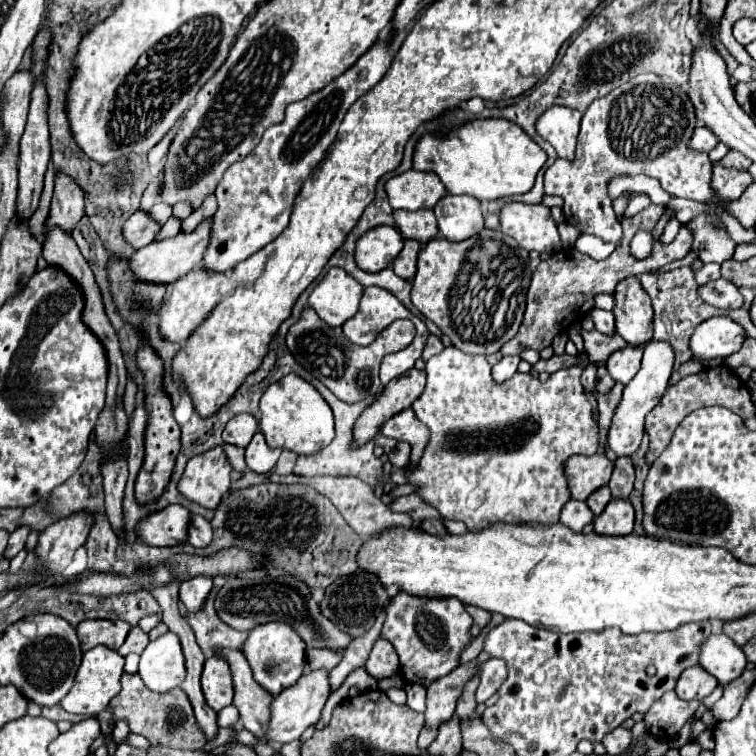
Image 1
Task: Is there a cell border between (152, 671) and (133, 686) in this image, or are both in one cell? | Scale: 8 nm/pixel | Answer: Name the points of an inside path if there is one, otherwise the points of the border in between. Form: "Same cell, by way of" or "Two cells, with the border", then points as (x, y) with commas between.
Two cells, with the border (138, 673), (141, 676), (143, 683), (151, 691), (154, 691), (155, 693), (166, 693), (172, 691), (173, 689), (180, 688)

